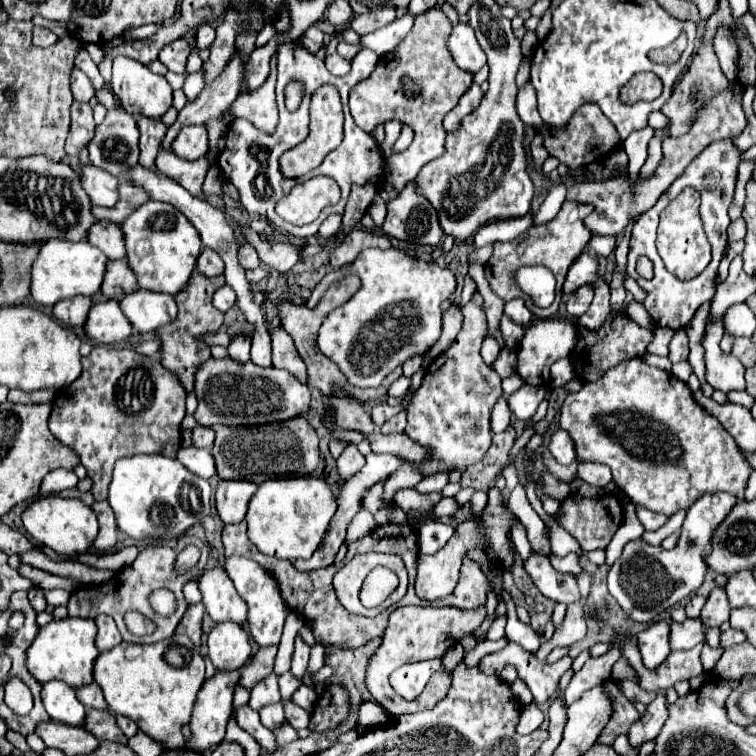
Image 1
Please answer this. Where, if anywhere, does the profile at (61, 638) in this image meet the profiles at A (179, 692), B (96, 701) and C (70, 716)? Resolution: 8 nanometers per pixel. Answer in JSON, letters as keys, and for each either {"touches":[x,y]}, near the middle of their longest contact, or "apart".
{"A":{"touches":[93,667]},"B":{"touches":[84,684]},"C":{"touches":[60,681]}}

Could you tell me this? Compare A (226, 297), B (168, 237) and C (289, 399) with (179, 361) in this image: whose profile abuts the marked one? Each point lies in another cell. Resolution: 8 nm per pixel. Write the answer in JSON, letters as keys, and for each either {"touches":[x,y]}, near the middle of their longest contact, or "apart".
{"A":{"touches":[214,304]},"B":{"touches":[186,284]},"C":{"touches":[196,370]}}

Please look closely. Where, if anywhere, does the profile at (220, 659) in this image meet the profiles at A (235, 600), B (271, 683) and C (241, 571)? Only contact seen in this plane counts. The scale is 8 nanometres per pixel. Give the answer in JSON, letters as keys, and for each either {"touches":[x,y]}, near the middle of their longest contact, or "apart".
{"A":{"touches":[232,623]},"B":"apart","C":{"touches":[248,634]}}

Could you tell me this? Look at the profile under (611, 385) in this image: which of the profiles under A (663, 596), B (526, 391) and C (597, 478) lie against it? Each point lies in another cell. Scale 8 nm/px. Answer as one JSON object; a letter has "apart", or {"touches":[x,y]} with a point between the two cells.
{"A":{"touches":[714,492]},"B":"apart","C":{"touches":[599,463]}}

